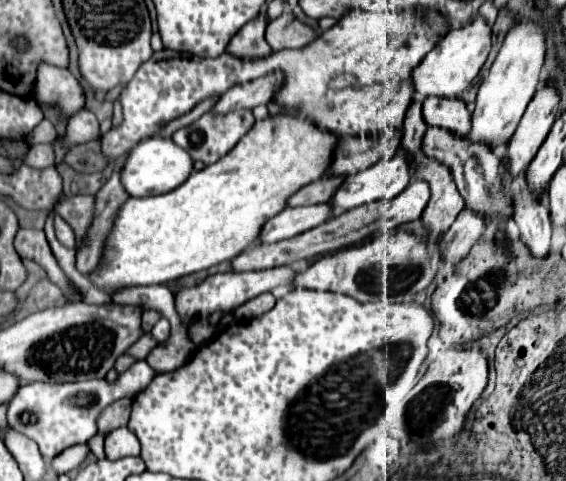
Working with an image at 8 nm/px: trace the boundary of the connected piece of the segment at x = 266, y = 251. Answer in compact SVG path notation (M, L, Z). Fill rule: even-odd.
M414 180L410 182L408 190L404 190L404 194L396 196L394 200L380 200L380 202L370 202L364 204L360 208L352 208L348 210L348 214L340 214L330 218L328 222L300 234L300 236L292 236L288 240L280 240L280 242L264 242L264 244L254 244L252 248L244 250L242 254L238 254L232 260L232 270L234 272L246 272L246 270L266 270L266 268L276 268L276 266L286 266L310 256L318 256L318 254L326 254L326 252L336 252L340 248L348 248L356 242L362 242L364 238L372 236L378 230L394 230L400 224L412 222L416 218L422 216L426 204L430 200L430 186L424 180Z

